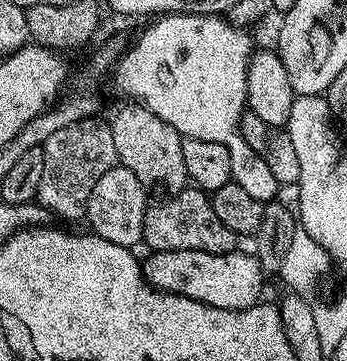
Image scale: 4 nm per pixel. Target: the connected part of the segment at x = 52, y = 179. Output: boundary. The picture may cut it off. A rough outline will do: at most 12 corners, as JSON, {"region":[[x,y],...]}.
{"region":[[109,122],[53,130],[36,201],[85,218],[100,178],[118,165]]}

